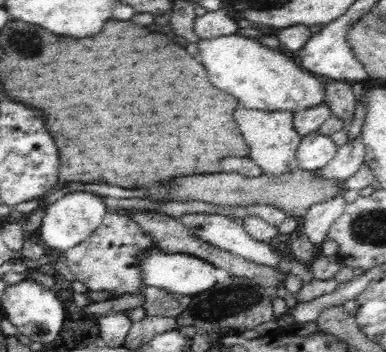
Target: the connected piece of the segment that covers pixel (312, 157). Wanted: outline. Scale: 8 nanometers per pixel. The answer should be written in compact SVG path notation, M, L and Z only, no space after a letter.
M317 133L302 136L296 152L298 168L317 171L335 156L337 149L330 136Z

